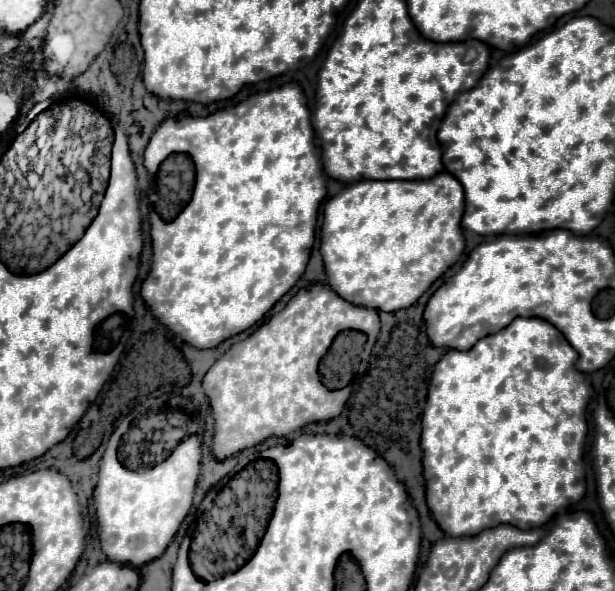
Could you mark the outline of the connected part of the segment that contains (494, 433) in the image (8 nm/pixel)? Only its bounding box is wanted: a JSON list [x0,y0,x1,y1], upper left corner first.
[421,318,593,536]

